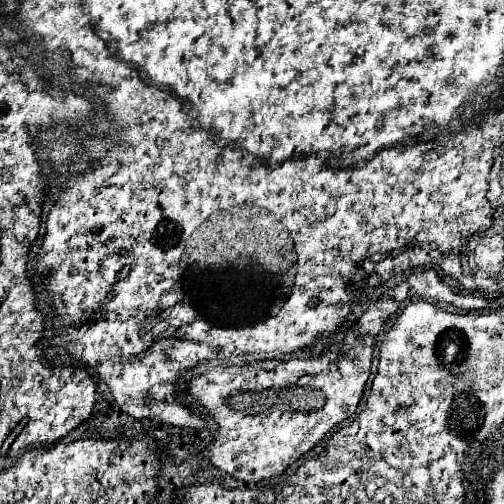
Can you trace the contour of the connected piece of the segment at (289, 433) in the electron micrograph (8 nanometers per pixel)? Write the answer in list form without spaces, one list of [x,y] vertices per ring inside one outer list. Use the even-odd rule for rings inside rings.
[[[433,269],[411,273],[409,280],[390,293],[391,298],[375,302],[359,322],[353,324],[341,348],[331,348],[319,358],[265,360],[249,366],[207,368],[205,374],[193,378],[189,382],[189,396],[197,400],[199,408],[209,412],[219,426],[205,452],[211,464],[243,482],[261,482],[281,476],[335,426],[349,420],[355,414],[371,374],[375,332],[381,332],[385,320],[399,310],[409,294],[435,302],[443,300],[463,310],[483,309],[489,302],[483,296],[455,292],[455,288],[445,284]]]

